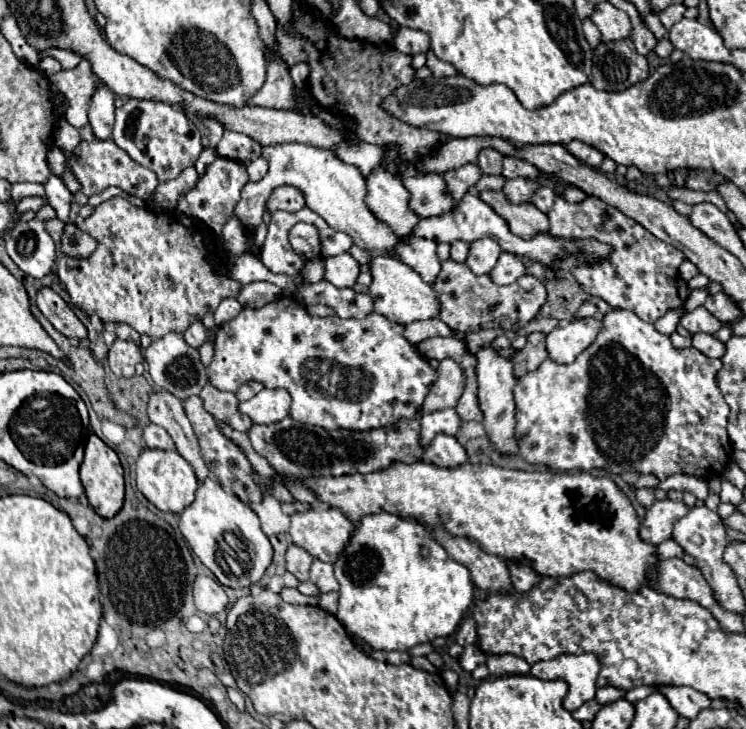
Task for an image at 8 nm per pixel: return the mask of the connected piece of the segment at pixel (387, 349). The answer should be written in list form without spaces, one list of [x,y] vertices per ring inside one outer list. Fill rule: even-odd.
[[[278,298],[276,302],[270,302],[262,308],[242,308],[242,312],[232,318],[230,322],[224,322],[216,334],[216,340],[214,340],[214,360],[212,364],[208,366],[208,374],[210,374],[210,382],[220,388],[220,390],[228,390],[228,392],[236,392],[242,384],[250,382],[250,380],[256,380],[256,382],[262,382],[266,388],[286,388],[288,394],[292,396],[292,410],[290,410],[290,416],[294,420],[302,420],[304,424],[310,424],[310,426],[320,426],[324,430],[334,430],[334,428],[344,428],[344,430],[370,430],[370,428],[382,428],[382,426],[390,426],[394,424],[396,420],[400,418],[410,418],[414,416],[416,408],[422,406],[422,400],[428,392],[428,386],[436,380],[436,372],[430,368],[428,360],[422,356],[422,352],[418,350],[416,344],[408,342],[404,338],[404,326],[398,324],[398,322],[390,322],[386,320],[384,316],[378,316],[376,312],[356,320],[356,318],[350,318],[350,320],[342,320],[338,316],[326,316],[326,318],[314,318],[306,312],[306,308],[296,300],[296,298]]]

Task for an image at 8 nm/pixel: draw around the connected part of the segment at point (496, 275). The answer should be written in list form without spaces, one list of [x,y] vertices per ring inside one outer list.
[[[502,252],[494,272],[490,272],[490,278],[496,284],[512,284],[516,278],[520,278],[524,274],[526,274],[524,260],[518,256],[510,256],[508,252]]]

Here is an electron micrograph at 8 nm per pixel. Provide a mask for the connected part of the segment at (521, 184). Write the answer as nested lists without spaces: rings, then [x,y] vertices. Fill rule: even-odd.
[[[514,178],[514,180],[506,180],[504,194],[508,196],[510,202],[520,204],[520,202],[530,202],[536,188],[538,188],[538,182],[532,178]]]

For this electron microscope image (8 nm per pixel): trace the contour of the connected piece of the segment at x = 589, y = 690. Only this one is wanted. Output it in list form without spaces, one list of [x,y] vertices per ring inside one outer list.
[[[562,654],[554,660],[536,662],[530,674],[540,680],[564,680],[570,686],[564,698],[564,708],[568,712],[574,712],[596,696],[598,660],[594,654]]]

